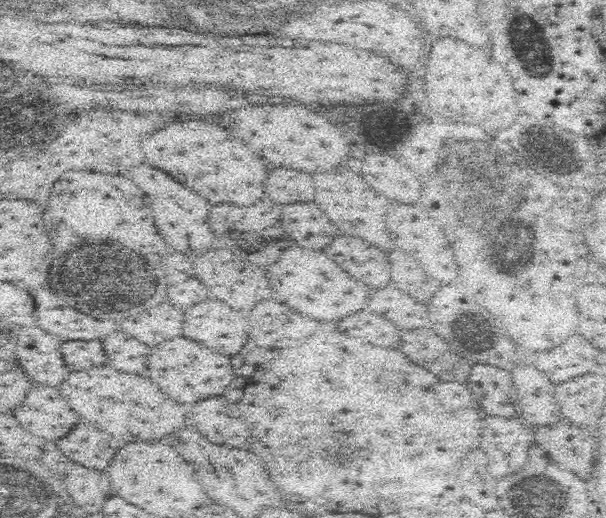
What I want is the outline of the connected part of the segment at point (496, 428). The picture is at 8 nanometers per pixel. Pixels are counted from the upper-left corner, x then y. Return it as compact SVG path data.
M494 415L482 419L480 441L480 449L484 451L486 463L495 477L506 475L524 465L532 445L530 433L522 423Z

